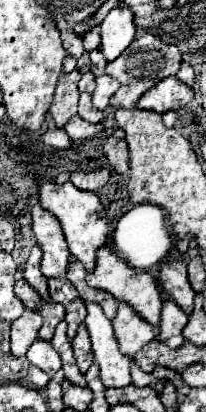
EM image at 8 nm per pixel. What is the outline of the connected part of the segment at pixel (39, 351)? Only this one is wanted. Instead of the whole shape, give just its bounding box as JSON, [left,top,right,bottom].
[27,340,61,376]

